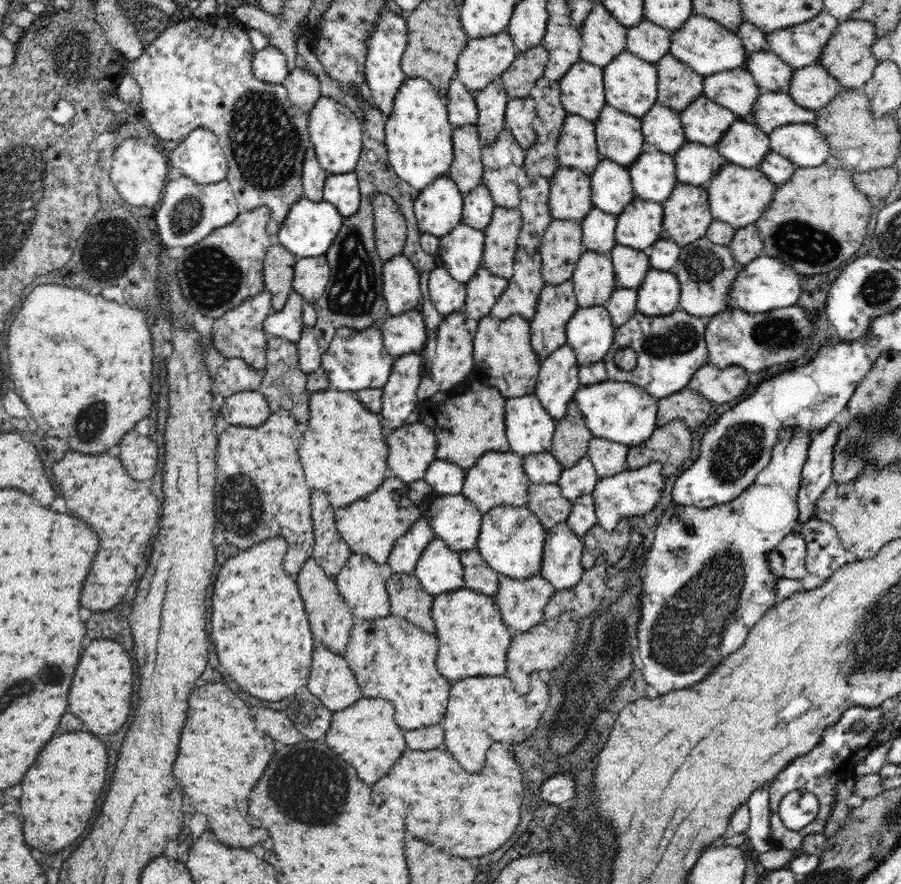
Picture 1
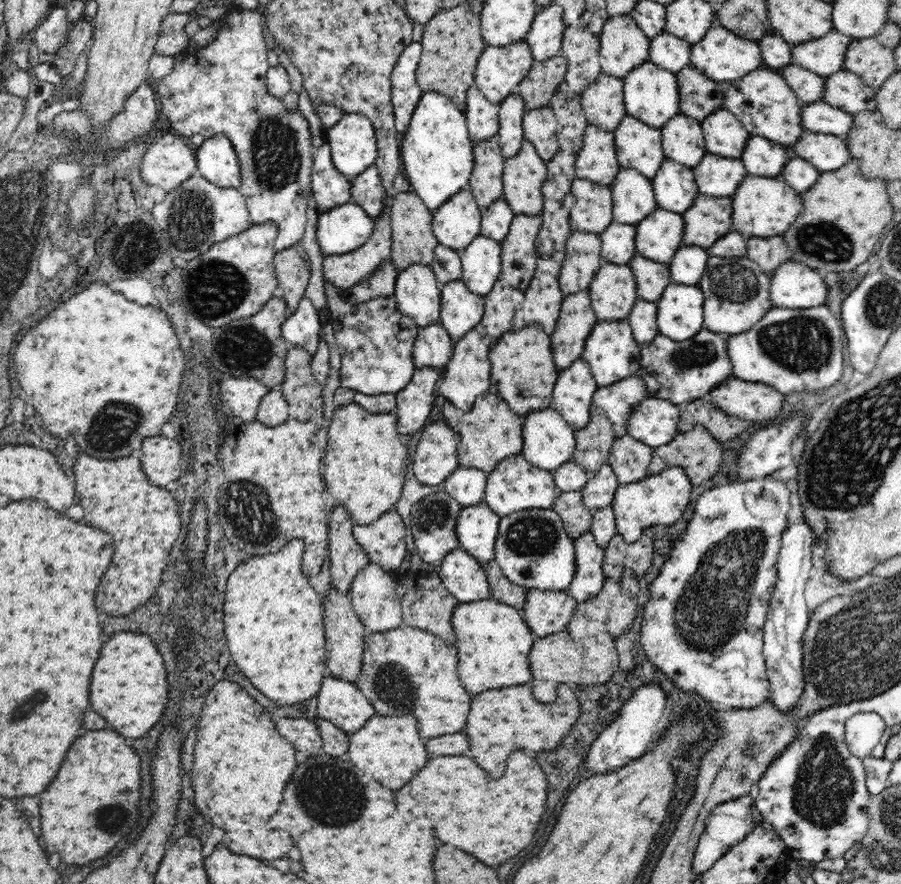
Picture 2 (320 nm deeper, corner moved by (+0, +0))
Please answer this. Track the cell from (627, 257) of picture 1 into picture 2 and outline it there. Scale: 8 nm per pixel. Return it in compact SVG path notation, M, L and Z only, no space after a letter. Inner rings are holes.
M637 254L629 262L635 276L637 293L640 299L648 302L660 302L666 287L672 282L669 265L654 262Z

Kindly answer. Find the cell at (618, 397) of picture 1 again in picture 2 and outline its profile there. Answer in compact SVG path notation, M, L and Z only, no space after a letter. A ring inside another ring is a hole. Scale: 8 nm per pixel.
M646 397L629 416L628 435L652 448L668 444L680 434L680 409L662 398Z

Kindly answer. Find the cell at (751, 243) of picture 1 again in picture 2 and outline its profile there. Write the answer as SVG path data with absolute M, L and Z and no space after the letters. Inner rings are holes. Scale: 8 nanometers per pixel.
M780 236L750 238L747 242L747 257L753 260L768 275L792 258L792 251Z

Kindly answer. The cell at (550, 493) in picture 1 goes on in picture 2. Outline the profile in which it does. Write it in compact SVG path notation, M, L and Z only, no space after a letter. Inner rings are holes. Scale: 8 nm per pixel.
M559 492L553 509L560 515L564 528L572 538L591 530L593 513L584 504L582 492Z

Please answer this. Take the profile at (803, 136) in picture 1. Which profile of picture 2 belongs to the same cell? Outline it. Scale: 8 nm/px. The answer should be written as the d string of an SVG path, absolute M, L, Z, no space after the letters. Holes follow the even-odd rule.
M806 131L790 151L792 155L813 164L822 173L838 170L853 160L847 137L840 138L833 134Z

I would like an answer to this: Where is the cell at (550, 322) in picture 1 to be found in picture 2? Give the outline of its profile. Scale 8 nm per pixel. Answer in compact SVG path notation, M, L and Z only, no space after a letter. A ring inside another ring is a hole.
M589 291L563 298L556 330L551 334L552 354L558 369L568 368L581 358L588 335L597 322Z

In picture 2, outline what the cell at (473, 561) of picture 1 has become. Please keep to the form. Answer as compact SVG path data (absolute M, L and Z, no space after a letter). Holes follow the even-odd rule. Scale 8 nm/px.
M495 561L483 563L483 569L488 577L491 598L522 611L525 607L527 589L508 580Z

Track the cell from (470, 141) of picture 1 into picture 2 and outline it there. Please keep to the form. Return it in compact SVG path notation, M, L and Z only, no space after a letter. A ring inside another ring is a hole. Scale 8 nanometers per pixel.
M495 137L474 145L474 170L468 188L482 209L504 196L503 168L505 156Z

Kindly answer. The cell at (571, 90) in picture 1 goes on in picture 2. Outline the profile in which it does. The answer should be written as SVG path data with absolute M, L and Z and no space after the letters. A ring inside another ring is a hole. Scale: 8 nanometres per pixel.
M600 73L596 82L581 95L582 108L589 124L613 133L627 115L623 94L624 80Z

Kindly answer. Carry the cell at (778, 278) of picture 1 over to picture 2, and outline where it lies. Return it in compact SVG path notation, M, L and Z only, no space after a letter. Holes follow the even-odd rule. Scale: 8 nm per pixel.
M788 261L781 264L770 276L770 298L774 307L784 307L791 309L805 309L825 304L828 296L828 286L822 280L824 272L812 270L809 266L804 266L798 261Z

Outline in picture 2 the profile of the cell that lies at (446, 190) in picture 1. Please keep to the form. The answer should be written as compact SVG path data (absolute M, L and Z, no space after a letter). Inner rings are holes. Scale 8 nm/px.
M469 188L453 194L448 202L432 213L434 236L440 245L459 252L481 235L482 208Z

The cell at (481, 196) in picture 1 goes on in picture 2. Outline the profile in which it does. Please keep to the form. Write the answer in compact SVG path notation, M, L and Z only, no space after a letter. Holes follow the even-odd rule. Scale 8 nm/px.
M501 198L487 209L482 209L482 213L481 235L502 242L507 237L515 212L505 199Z

